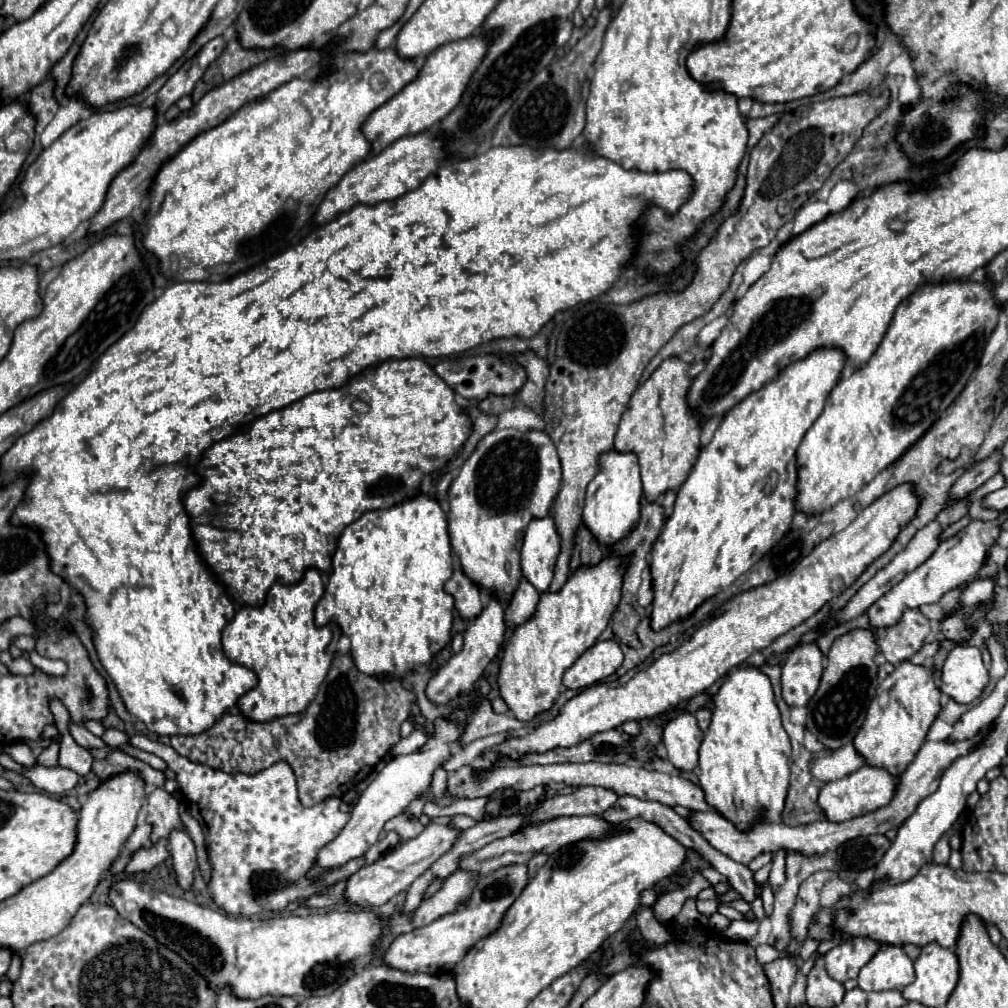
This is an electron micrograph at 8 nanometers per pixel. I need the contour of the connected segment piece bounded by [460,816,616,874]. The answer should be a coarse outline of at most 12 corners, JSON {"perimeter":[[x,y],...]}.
{"perimeter":[[564,816],[494,840],[460,864],[490,874],[528,864],[616,826],[602,816]]}

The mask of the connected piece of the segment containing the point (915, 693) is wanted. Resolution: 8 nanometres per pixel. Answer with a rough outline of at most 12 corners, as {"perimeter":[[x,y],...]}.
{"perimeter":[[904,660],[854,738],[898,778],[924,744],[940,690]]}

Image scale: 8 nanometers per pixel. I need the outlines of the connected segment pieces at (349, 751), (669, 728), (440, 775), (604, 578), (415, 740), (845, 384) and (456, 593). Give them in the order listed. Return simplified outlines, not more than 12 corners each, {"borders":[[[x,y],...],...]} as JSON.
{"borders":[[[346,654],[302,714],[226,712],[172,736],[226,774],[286,762],[302,806],[340,798],[426,722]],[[694,714],[664,726],[668,760],[684,772],[698,766],[704,734]],[[435,771],[431,789],[435,796],[449,797],[446,792],[446,771]],[[626,558],[578,568],[504,646],[498,692],[534,720],[606,630]],[[416,730],[386,754],[394,754],[418,752],[427,741],[426,733]],[[988,282],[920,286],[796,450],[818,516],[898,460],[996,328]],[[456,570],[444,584],[462,618],[482,612],[480,588]]]}

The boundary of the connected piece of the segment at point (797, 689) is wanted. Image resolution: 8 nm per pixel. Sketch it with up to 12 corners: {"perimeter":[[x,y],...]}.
{"perimeter":[[816,644],[798,646],[782,664],[782,698],[806,706],[824,670]]}

